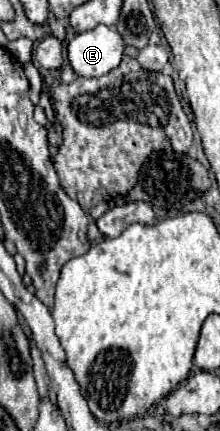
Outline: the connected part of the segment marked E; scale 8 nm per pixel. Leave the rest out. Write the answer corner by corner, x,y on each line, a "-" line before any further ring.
96,26
68,42
68,62
82,78
100,78
120,64
124,42
114,26

